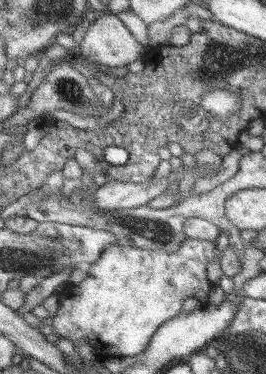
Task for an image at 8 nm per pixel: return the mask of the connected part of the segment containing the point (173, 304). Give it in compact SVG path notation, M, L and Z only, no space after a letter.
M187 238L175 253L170 254L124 244L109 245L95 263L84 268L85 279L77 285L67 282L57 294L57 313L48 320L46 328L57 334L58 338L69 340L74 346L87 344L99 358L139 355L146 349L151 336L163 322L182 313L183 300L195 298L200 302L199 305L204 306L207 303L207 294L212 290L213 284L206 279L206 266L215 260L214 250L214 243Z

